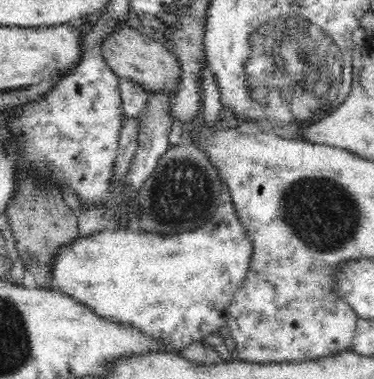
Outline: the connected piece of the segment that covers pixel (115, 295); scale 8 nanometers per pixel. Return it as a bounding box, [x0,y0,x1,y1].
[50,185,254,353]

